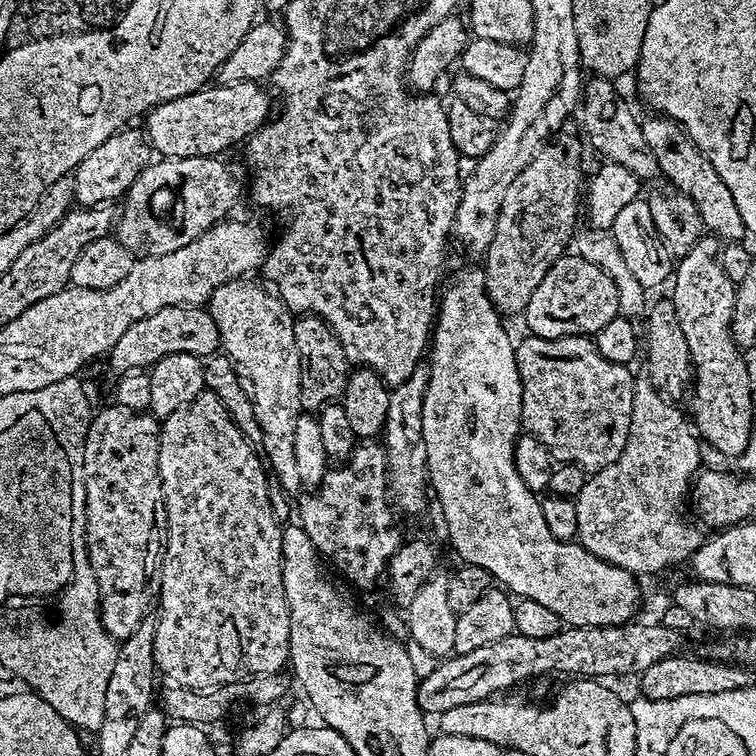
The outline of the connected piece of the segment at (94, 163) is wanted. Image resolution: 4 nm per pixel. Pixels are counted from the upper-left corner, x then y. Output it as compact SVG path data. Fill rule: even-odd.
M125 126L120 131L115 132L102 146L90 150L86 158L76 171L71 173L74 194L76 195L75 203L81 208L94 208L98 204L112 204L119 201L125 192L134 186L134 178L146 170L148 164L153 163L154 149L148 142L148 137L139 127Z

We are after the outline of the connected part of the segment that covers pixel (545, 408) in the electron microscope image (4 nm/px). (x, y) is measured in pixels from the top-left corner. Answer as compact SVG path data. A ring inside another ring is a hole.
M525 335L524 341L516 344L516 361L518 362L518 374L522 382L522 410L520 411L520 423L523 431L529 436L538 438L542 446L551 454L553 461L557 465L576 464L583 468L585 473L591 474L610 466L622 454L626 446L626 438L630 434L630 410L634 406L634 390L636 389L636 380L632 376L632 368L627 364L618 362L606 362L602 354L596 352L596 342L591 336L563 336L562 338L542 338L541 336Z

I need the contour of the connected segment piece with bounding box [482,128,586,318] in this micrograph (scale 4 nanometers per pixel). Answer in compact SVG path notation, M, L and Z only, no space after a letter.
M570 128L557 132L506 190L494 238L486 253L488 261L482 264L488 297L501 317L519 317L524 313L530 294L534 294L542 278L546 278L546 270L566 255L577 235L576 215L582 212L586 182L586 146L583 139L577 136Z

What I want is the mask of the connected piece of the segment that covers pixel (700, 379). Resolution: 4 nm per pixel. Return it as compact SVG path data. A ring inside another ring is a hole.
M705 234L690 250L690 254L679 257L674 268L674 283L671 285L670 299L678 314L678 323L682 326L682 334L686 334L686 346L690 346L694 383L690 388L692 396L692 412L690 420L705 445L717 448L724 456L738 458L746 450L750 436L754 431L752 425L752 376L748 373L748 364L743 360L741 349L736 347L732 336L732 315L736 301L736 285L726 276L722 268L720 250L722 244L717 237Z

